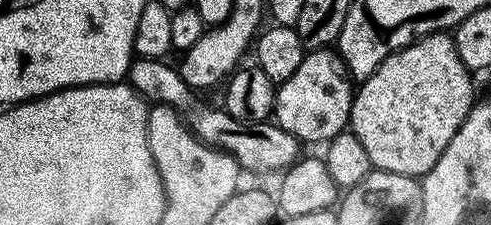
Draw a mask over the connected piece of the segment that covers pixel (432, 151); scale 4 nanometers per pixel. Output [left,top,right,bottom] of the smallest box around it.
[351,34,475,178]

